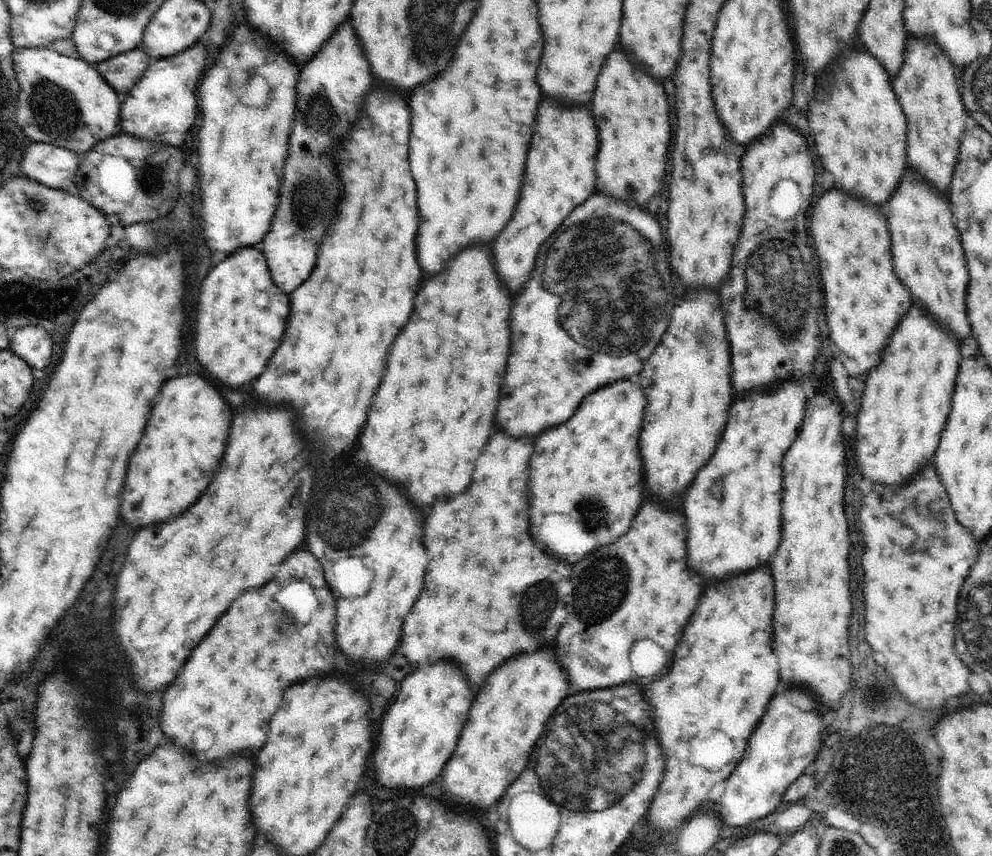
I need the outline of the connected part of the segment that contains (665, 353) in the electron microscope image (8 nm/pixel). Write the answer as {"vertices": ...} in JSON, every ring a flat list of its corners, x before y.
{"vertices":[[688,290,682,302,672,310,672,320,668,328,684,330,666,330,660,346,656,346,640,372,640,386,648,396,648,408,640,436,640,452,650,494,658,494,660,502,676,502,678,496,680,502,684,490,690,486,704,462,708,462,708,458,714,454,714,448,722,438,728,408,732,406,732,366,720,296,714,290]]}

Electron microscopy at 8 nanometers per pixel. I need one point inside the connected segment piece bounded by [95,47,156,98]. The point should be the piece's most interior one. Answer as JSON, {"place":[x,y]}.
{"place":[122,71]}

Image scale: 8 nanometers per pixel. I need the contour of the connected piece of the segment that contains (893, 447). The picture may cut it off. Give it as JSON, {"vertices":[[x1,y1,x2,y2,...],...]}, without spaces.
{"vertices":[[912,304,894,330,880,364,868,374,856,430,856,456,864,476,894,488,926,464,940,442,950,414,950,398,960,364,960,342,938,322,932,322,920,304]]}

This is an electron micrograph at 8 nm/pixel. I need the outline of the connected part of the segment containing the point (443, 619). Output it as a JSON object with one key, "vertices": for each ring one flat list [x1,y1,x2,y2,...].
{"vertices":[[498,430,476,462,472,486,456,498,436,498,424,528,424,544,430,558,426,582,404,624,404,636,408,638,404,638,402,652,414,666,426,664,434,654,444,658,450,656,468,672,470,682,480,686,484,678,508,658,516,654,532,654,542,644,546,646,556,638,568,614,568,598,572,598,572,566,546,554,530,536,530,488,526,484,532,444,534,438,508,438,508,434]]}

